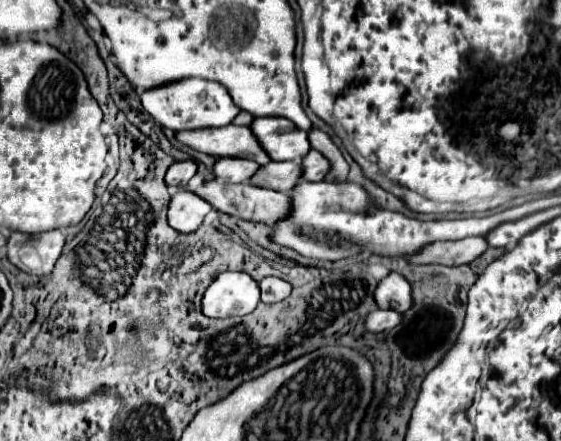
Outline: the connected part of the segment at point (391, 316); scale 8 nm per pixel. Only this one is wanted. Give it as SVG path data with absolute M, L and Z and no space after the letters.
M377 309L377 311L373 311L373 315L367 315L365 327L369 331L389 331L389 329L397 327L401 321L403 321L403 315L399 311Z

